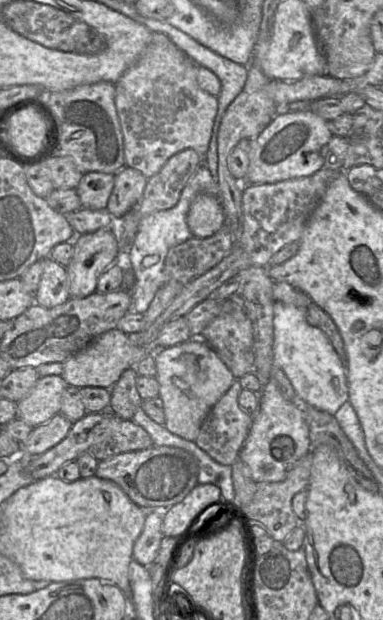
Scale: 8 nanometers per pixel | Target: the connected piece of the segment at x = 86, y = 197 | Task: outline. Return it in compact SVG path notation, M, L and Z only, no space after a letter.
M102 172L84 173L76 187L82 208L105 209L113 190L114 180L115 174Z

